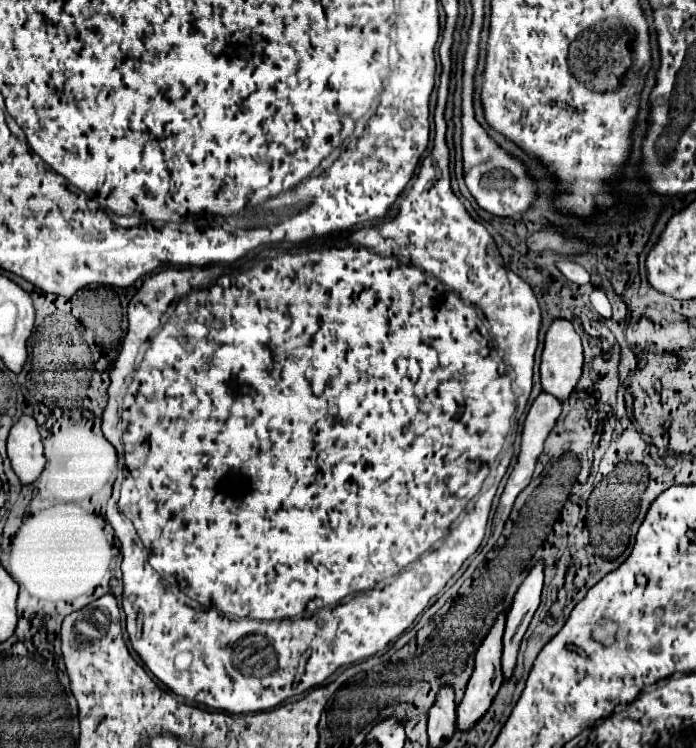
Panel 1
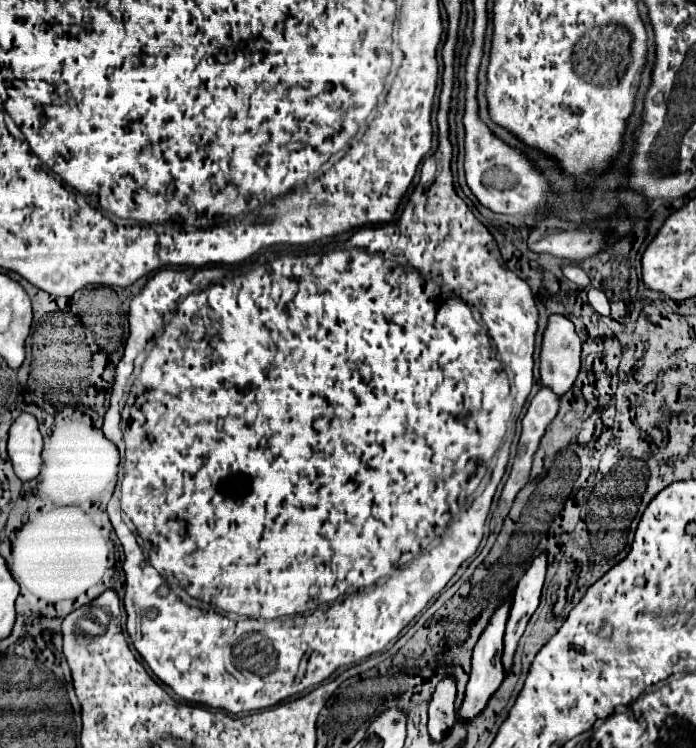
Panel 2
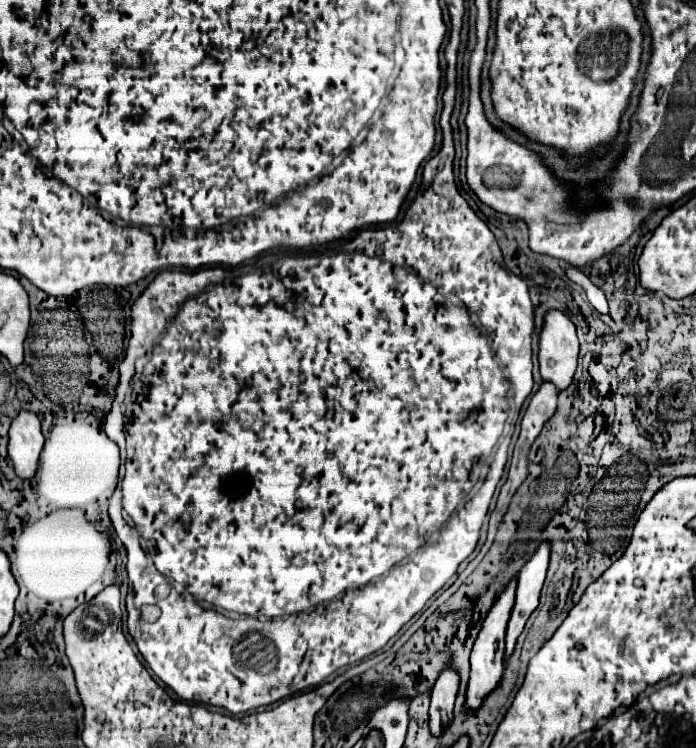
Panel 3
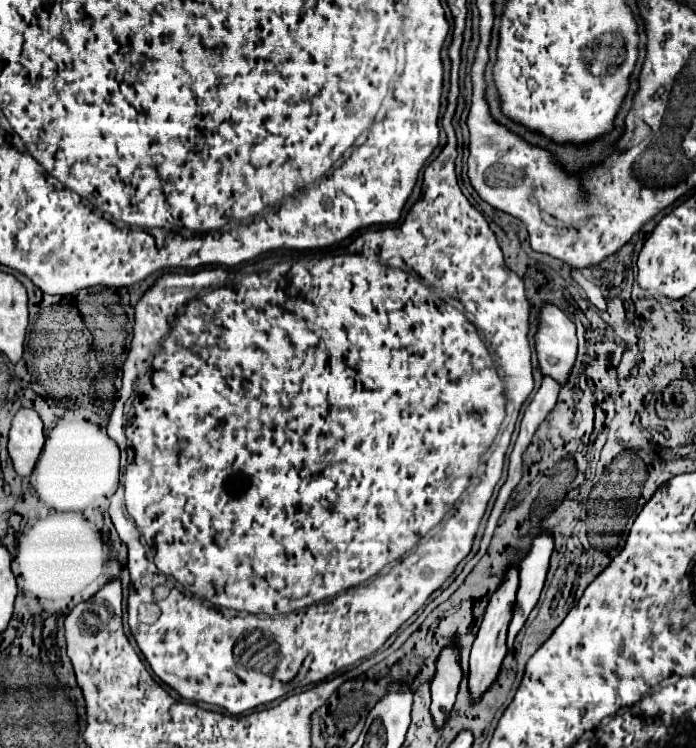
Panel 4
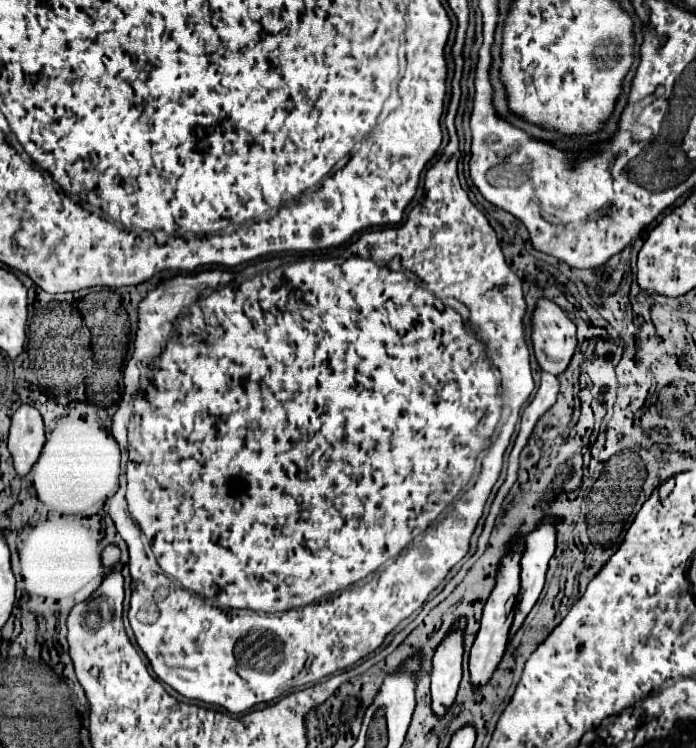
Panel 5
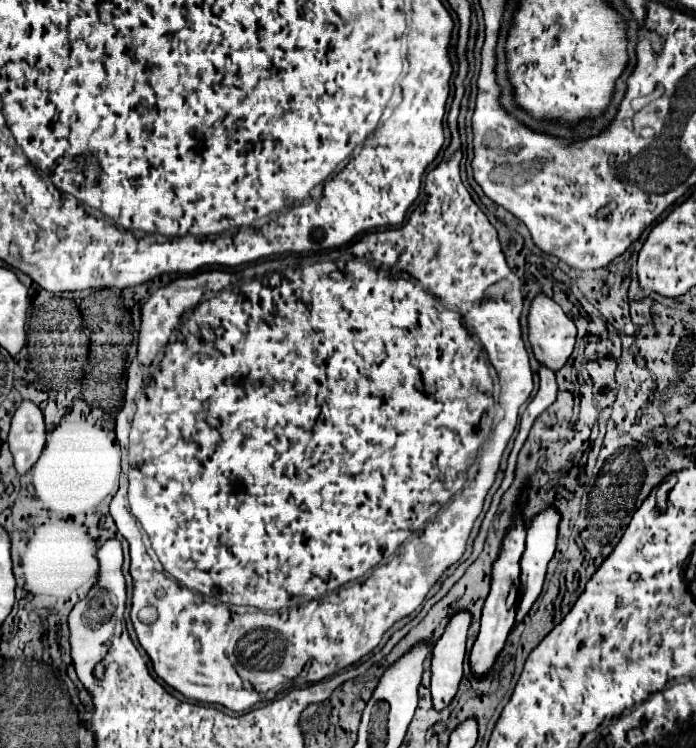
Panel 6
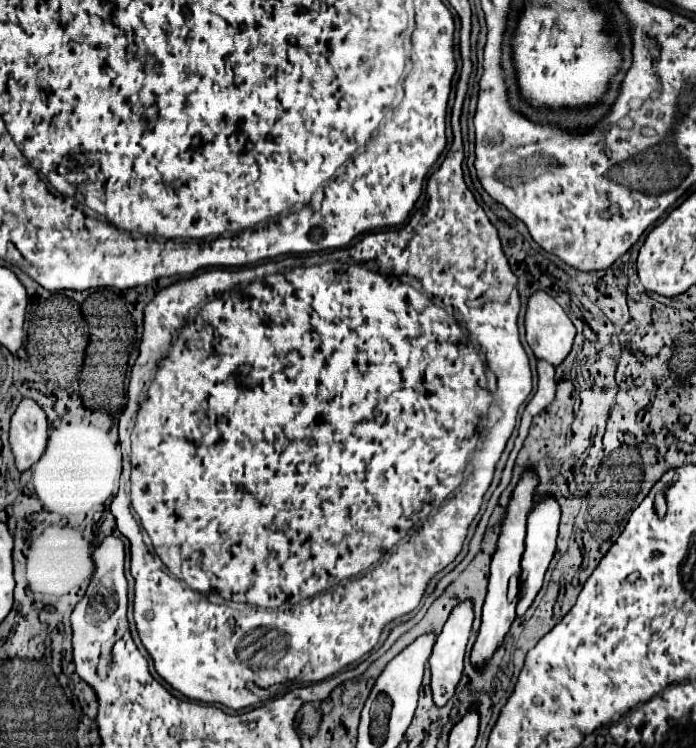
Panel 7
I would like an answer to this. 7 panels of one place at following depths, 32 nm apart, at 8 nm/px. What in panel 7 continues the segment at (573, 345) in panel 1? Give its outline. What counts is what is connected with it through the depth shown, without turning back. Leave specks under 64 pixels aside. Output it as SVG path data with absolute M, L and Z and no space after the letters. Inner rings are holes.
M536 292L534 296L530 296L528 312L526 312L526 340L538 360L546 360L554 368L560 366L572 350L574 336L576 336L576 328L572 320L566 316L566 312L560 308L560 304L550 294Z

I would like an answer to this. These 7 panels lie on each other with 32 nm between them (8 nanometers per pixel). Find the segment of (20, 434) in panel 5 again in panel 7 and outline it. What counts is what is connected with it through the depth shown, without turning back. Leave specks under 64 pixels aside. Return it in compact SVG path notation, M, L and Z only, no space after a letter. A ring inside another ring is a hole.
M24 398L10 422L10 446L18 472L28 470L40 460L46 450L46 438L48 424L44 410L34 400Z

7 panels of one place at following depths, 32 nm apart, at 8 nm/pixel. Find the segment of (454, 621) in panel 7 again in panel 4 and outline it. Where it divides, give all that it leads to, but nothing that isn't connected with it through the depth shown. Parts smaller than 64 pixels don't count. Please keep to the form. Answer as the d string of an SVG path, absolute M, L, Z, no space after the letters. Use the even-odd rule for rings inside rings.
M444 648L438 658L438 672L432 680L432 706L430 714L434 720L434 728L442 728L446 722L462 680L462 670L458 666L458 650Z

